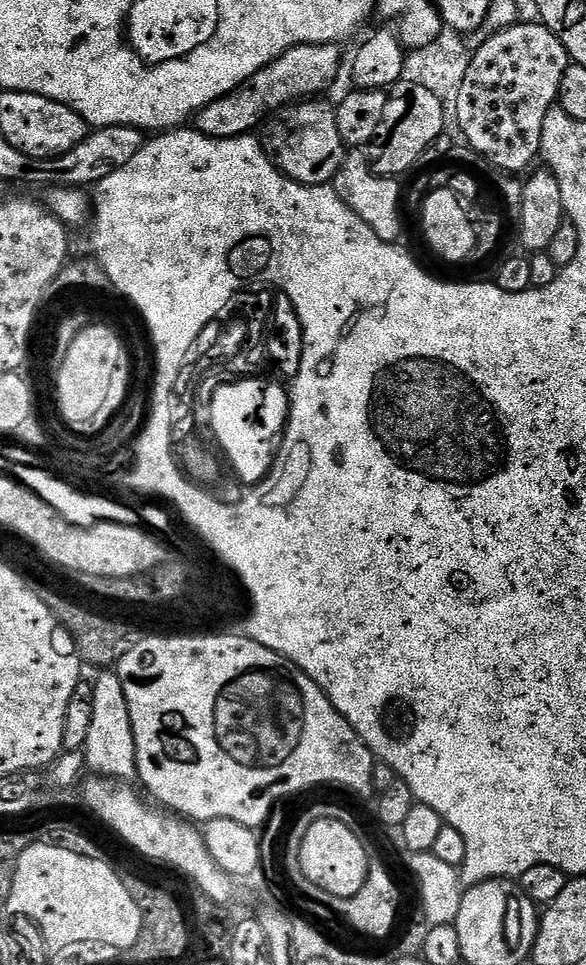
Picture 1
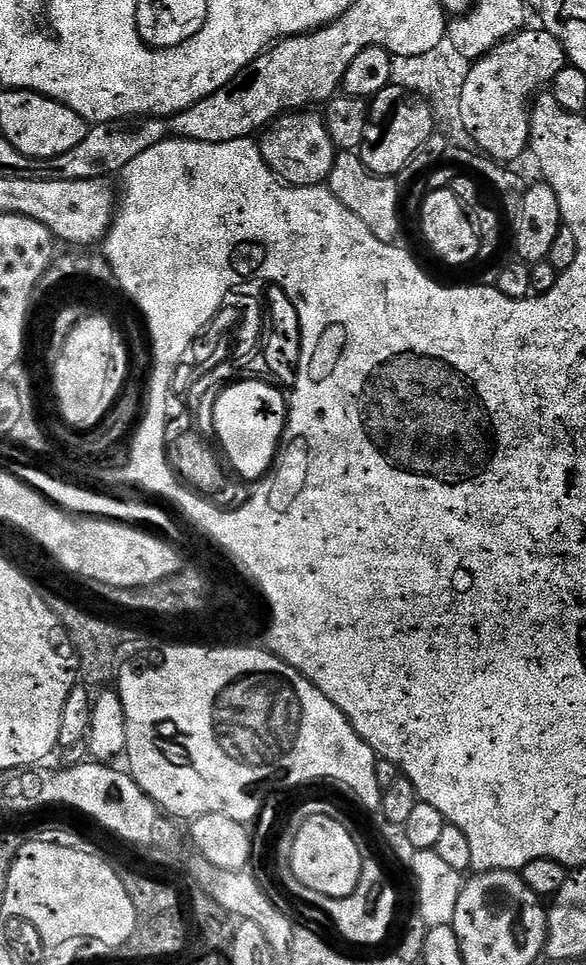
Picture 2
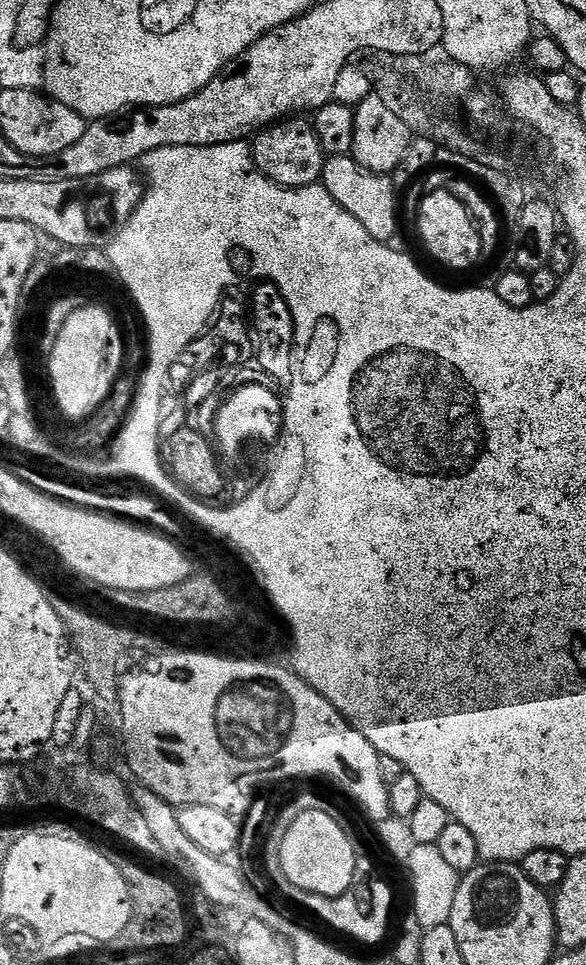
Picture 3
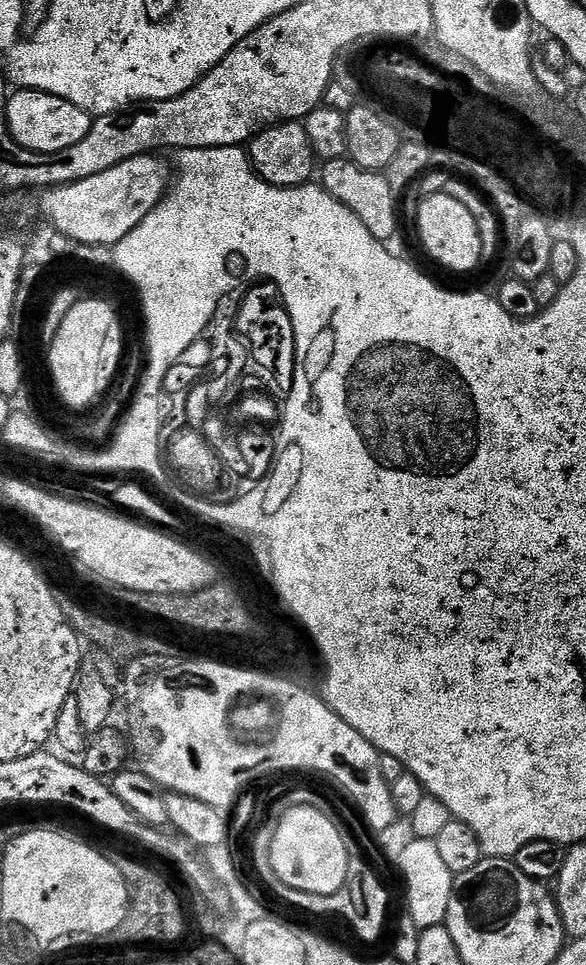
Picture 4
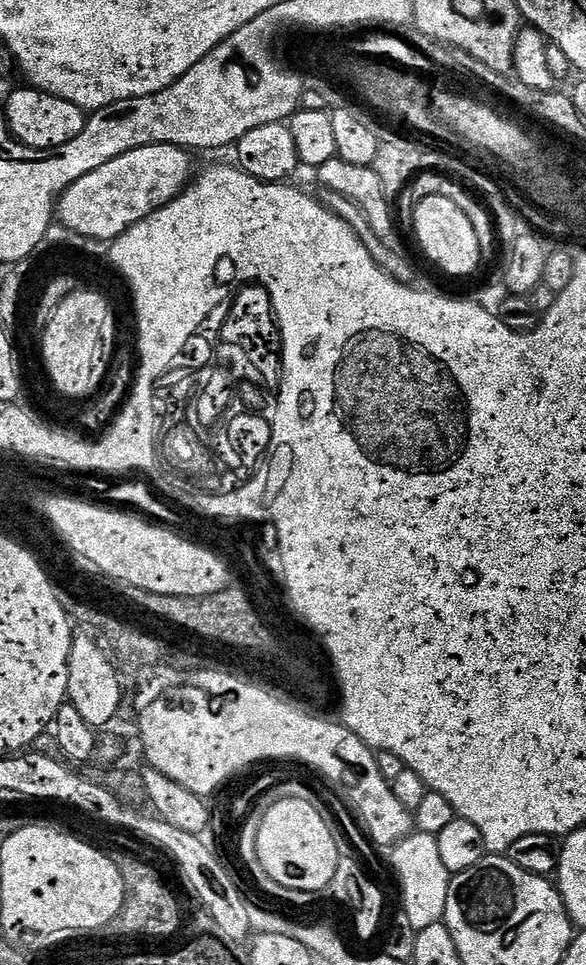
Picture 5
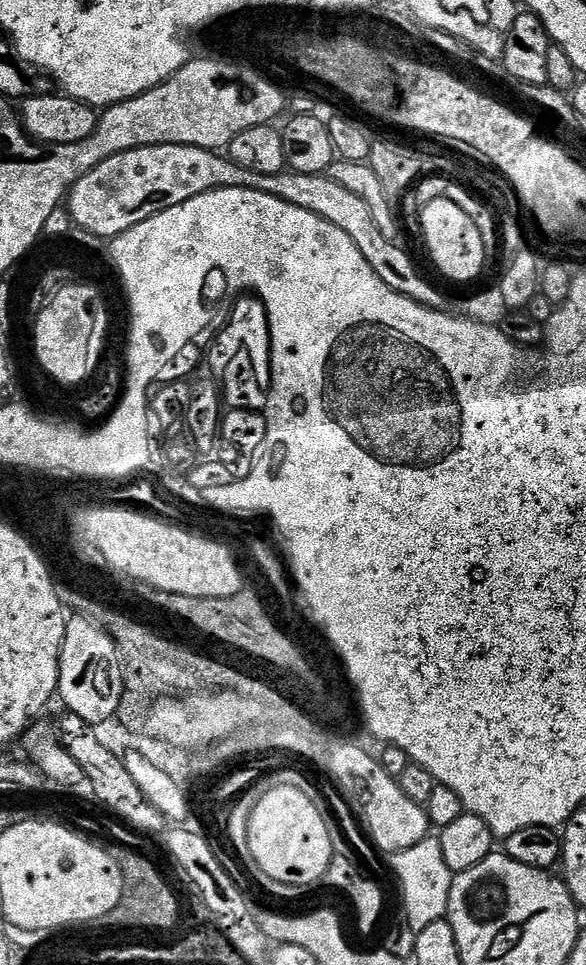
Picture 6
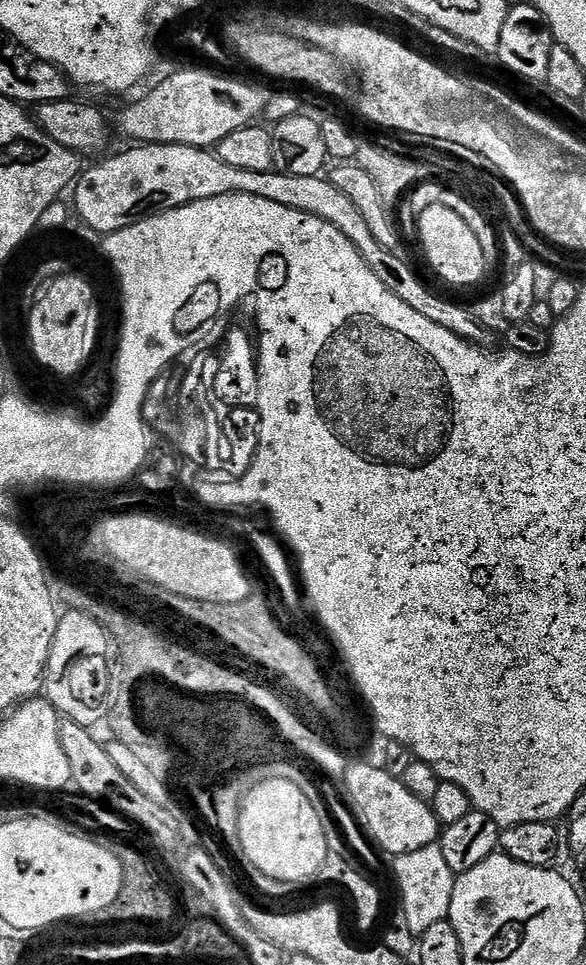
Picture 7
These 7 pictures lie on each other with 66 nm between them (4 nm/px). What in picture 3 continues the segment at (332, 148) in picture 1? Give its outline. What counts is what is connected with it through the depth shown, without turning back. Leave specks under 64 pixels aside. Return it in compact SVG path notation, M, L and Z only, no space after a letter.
M281 118L267 128L261 128L251 141L256 169L283 188L305 188L320 183L326 153L318 142L316 125L308 118Z

